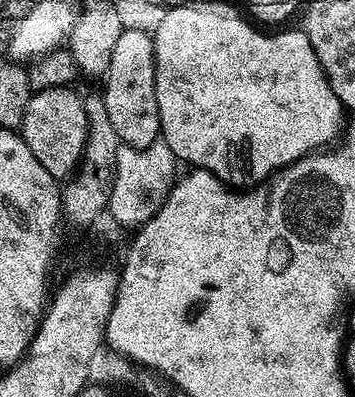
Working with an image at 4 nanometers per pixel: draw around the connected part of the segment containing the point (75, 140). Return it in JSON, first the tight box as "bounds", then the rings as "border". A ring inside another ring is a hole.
{"bounds":[20,86,90,180],"border":[[[70,86],[44,88],[31,93],[28,108],[24,108],[24,120],[20,127],[22,139],[32,148],[32,156],[48,168],[53,178],[66,180],[77,171],[82,153],[86,150],[86,137],[90,118],[84,112],[83,95]]]}

